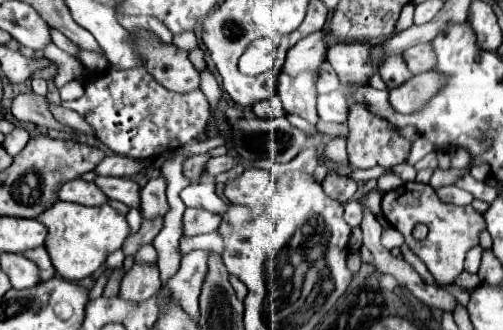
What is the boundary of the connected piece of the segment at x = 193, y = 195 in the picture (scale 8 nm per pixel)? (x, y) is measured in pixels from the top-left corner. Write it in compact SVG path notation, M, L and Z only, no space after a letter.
M206 181L192 183L184 189L182 199L188 207L202 207L216 213L226 213L226 203L216 195L214 183L206 183Z

